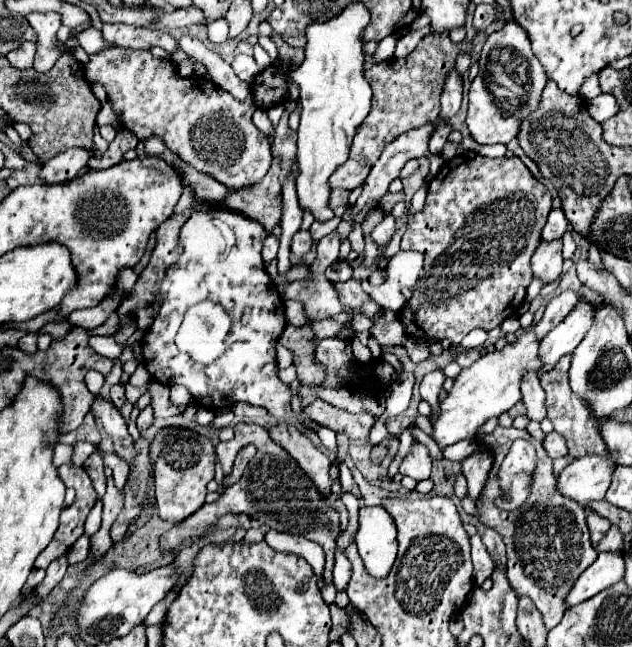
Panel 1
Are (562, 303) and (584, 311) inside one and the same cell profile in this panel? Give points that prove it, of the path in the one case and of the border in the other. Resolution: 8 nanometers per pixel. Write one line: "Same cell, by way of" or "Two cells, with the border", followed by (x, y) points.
Two cells, with the border (542, 339), (553, 328), (556, 328), (557, 324), (560, 324), (565, 319), (565, 316), (569, 315), (573, 306), (578, 304), (578, 300)

